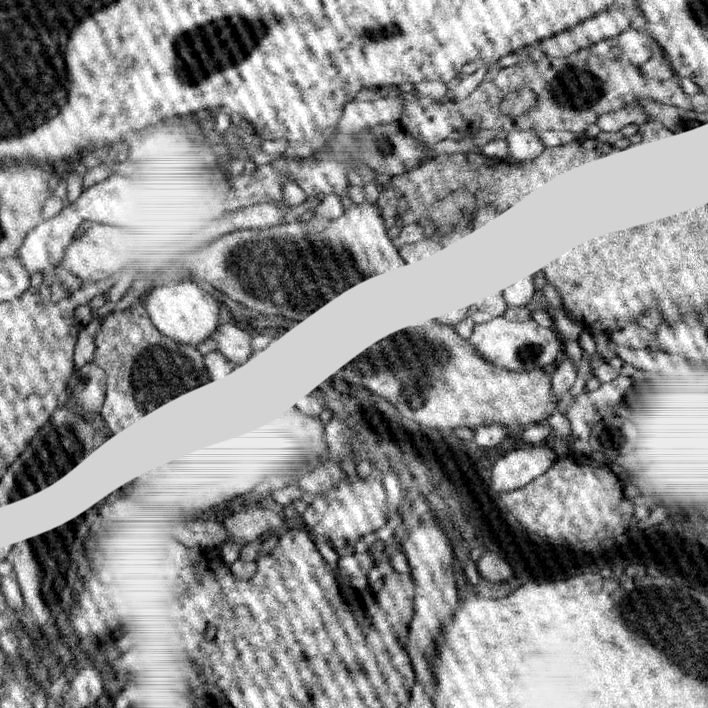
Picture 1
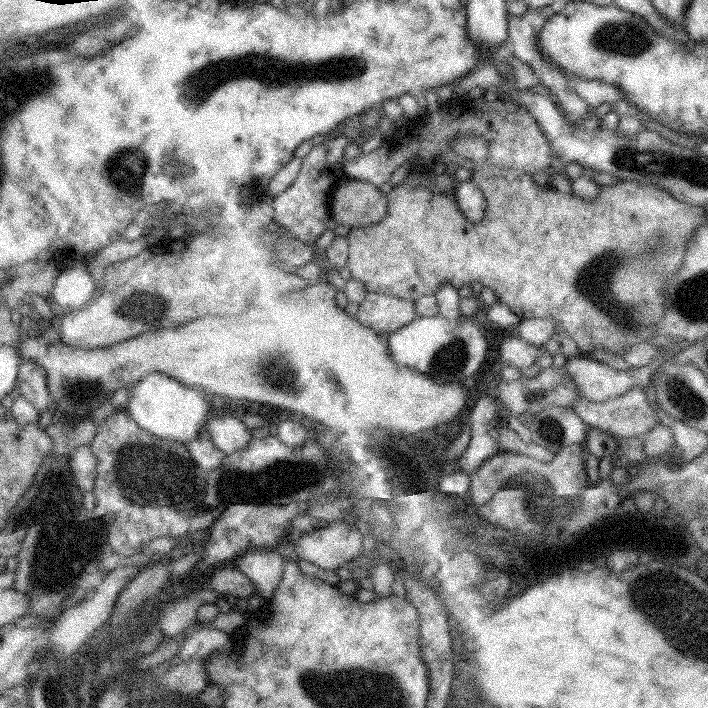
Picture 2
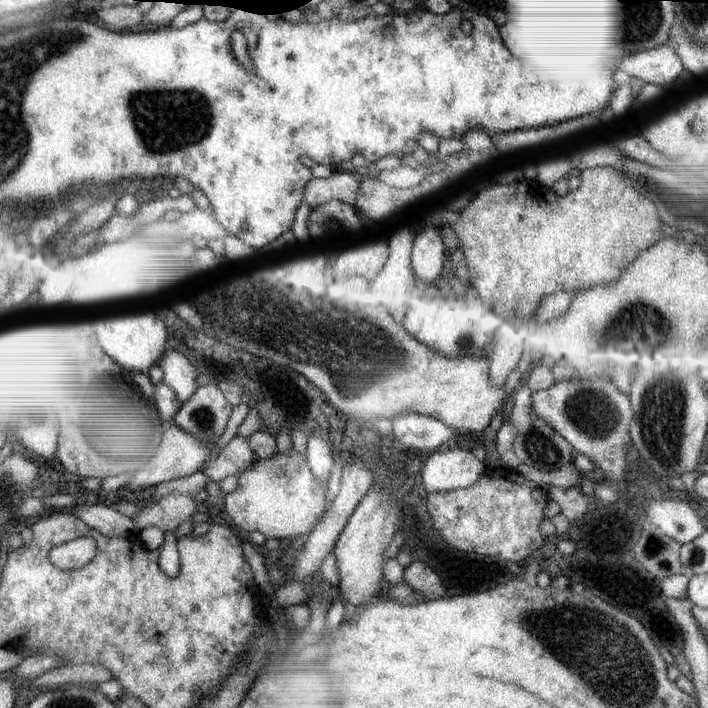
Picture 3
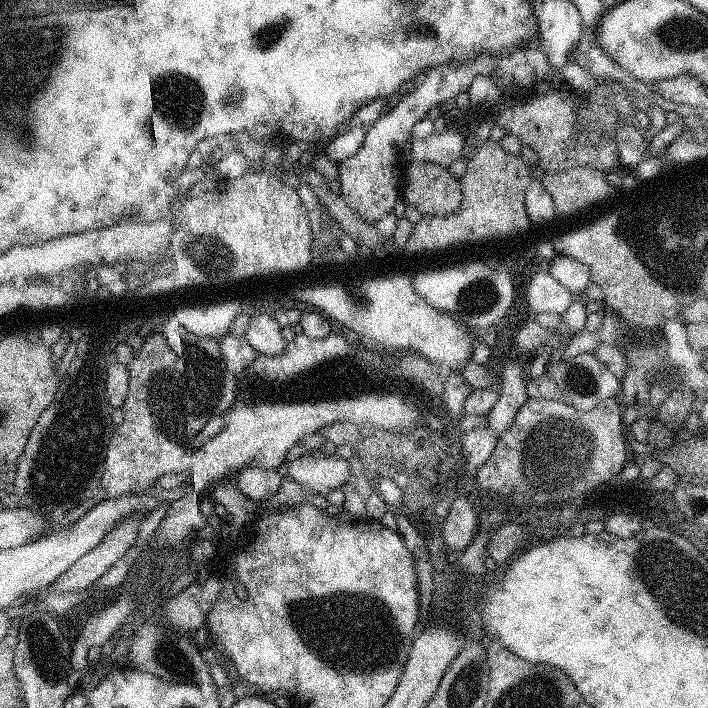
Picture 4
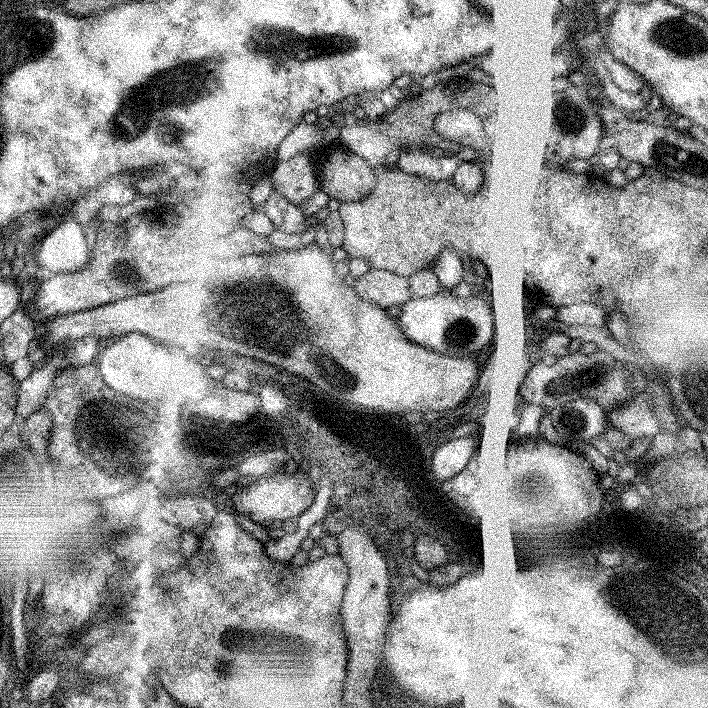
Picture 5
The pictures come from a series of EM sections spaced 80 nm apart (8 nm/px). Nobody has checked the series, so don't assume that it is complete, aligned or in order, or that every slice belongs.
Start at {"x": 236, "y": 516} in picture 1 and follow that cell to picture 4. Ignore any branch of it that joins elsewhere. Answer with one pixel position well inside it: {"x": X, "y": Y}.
{"x": 259, "y": 484}

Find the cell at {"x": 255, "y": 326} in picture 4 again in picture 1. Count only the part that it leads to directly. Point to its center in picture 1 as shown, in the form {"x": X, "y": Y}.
{"x": 235, "y": 344}

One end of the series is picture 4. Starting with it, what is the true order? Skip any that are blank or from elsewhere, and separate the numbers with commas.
4, 2, 5, 1, 3

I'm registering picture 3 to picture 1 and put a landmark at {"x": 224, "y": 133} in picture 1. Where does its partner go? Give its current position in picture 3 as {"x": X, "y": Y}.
{"x": 184, "y": 212}

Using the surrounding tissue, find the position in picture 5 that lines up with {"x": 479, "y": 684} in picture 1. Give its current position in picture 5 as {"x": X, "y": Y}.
{"x": 417, "y": 666}

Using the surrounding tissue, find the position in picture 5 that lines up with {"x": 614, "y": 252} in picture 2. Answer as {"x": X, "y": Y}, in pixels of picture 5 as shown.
{"x": 652, "y": 249}

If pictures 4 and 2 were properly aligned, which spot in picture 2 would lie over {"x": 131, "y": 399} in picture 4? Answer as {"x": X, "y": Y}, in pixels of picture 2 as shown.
{"x": 104, "y": 475}

